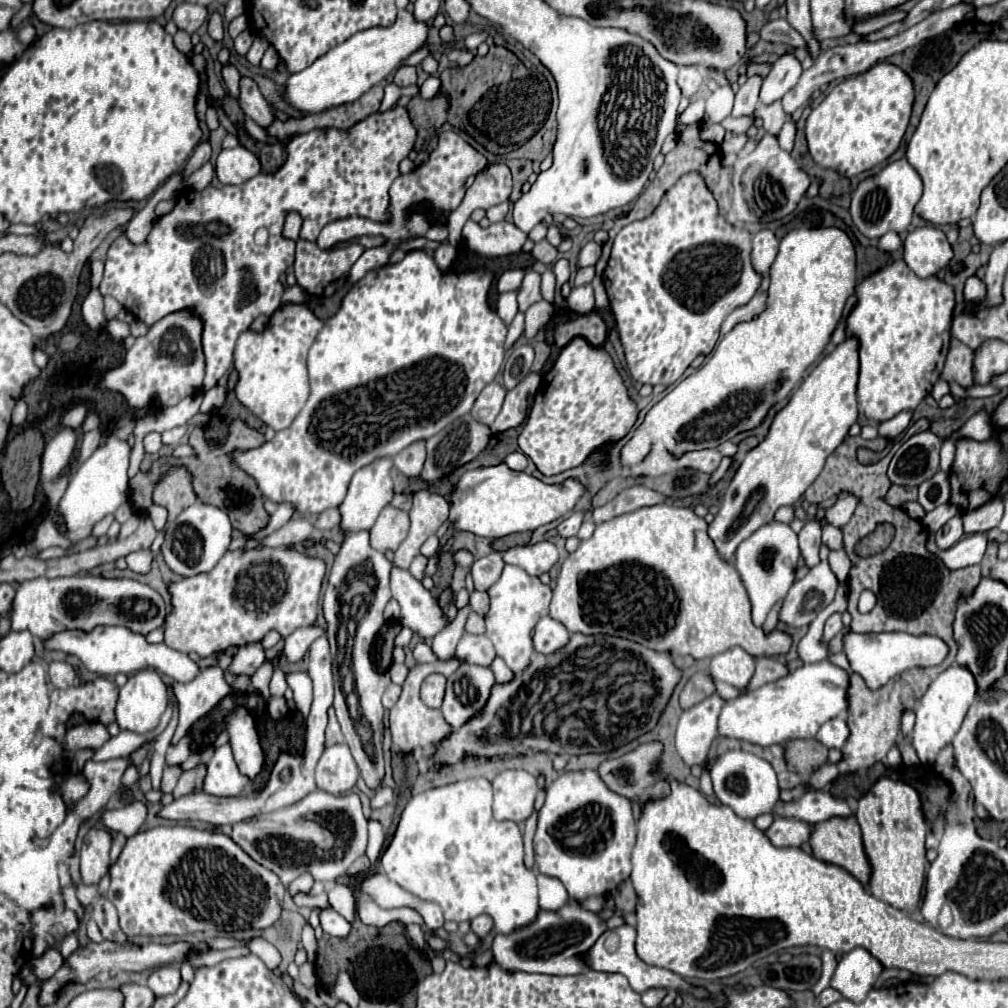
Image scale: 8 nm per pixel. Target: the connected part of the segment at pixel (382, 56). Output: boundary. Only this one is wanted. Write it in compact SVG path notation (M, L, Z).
M399 10L397 22L389 28L369 28L353 34L343 44L331 48L323 56L319 56L311 66L301 72L289 74L285 82L283 96L295 110L303 114L317 114L327 108L335 108L363 96L373 84L383 82L401 62L419 50L427 40L427 24L413 20L413 14L407 10Z

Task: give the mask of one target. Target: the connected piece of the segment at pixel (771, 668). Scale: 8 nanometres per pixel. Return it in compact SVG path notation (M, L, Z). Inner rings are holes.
M759 658L757 660L757 668L755 668L755 674L751 678L751 682L747 684L747 688L743 688L743 692L749 692L761 684L767 684L767 682L773 682L773 680L779 680L781 676L785 676L787 666L775 658Z

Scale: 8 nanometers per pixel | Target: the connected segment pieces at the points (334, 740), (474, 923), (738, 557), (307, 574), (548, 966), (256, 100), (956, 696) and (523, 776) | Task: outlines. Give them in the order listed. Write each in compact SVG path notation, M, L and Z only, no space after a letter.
M329 708L327 710L327 716L329 716L329 722L327 722L327 728L325 728L325 746L333 746L333 744L343 744L345 738L343 738L343 732L341 732L341 726L335 718L335 710Z
M481 914L477 918L471 920L471 930L479 936L479 938L485 938L493 928L493 920L487 916L487 914Z
M767 522L757 528L749 538L745 538L735 550L735 568L747 588L751 600L751 618L755 626L763 626L769 610L785 598L791 584L795 582L795 570L799 562L799 546L797 534L789 524L783 522Z
M293 546L227 550L211 572L183 578L169 586L173 612L165 622L165 644L173 650L207 658L229 646L261 642L271 630L287 638L293 630L315 624L323 576L325 562Z
M569 900L557 912L539 912L537 920L511 934L497 934L493 940L495 962L505 970L553 974L553 964L585 964L585 956L597 938L607 930L599 914L585 910L579 900Z
M241 78L239 104L241 104L245 116L251 118L261 128L269 128L273 124L275 116L271 112L271 106L267 104L267 100L263 98L263 94L259 92L257 84L251 78Z
M953 664L951 670L941 672L933 680L933 684L925 692L925 696L917 702L917 708L915 708L917 720L915 720L915 728L911 734L911 744L917 750L919 760L923 764L933 764L939 750L945 748L947 744L951 744L953 736L961 728L961 722L969 710L969 704L975 702L975 698L977 698L977 686L973 684L973 676L967 668Z
M505 770L493 780L493 816L525 822L533 814L537 782L525 770Z

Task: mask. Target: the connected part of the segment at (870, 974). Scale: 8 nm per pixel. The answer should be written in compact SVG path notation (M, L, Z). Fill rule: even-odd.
M853 948L839 960L831 986L837 988L843 994L843 998L861 1002L873 988L881 970L883 964L865 948Z

